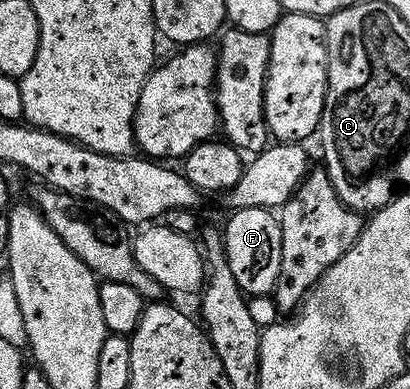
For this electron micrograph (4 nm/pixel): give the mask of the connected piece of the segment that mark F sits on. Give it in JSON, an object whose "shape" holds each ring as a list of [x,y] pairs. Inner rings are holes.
{"shape":[[[240,208],[229,215],[226,222],[224,249],[228,268],[236,276],[236,284],[243,294],[273,295],[274,285],[280,276],[280,236],[282,225],[271,211],[264,208]]]}

